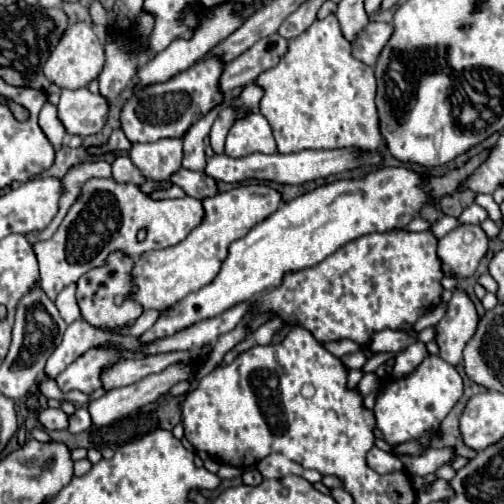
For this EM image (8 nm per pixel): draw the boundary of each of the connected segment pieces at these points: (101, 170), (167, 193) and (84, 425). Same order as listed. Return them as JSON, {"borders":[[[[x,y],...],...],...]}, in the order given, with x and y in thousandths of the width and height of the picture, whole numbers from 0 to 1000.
{"borders":[[[[171,319],[171,323],[163,323],[163,327],[143,331],[143,335],[123,351],[127,387],[119,391],[119,419],[115,419],[111,435],[107,435],[83,462],[60,462],[52,466],[62,484],[71,482],[71,478],[83,478],[83,474],[99,474],[99,470],[111,462],[111,454],[115,454],[115,446],[123,442],[123,435],[131,431],[135,415],[147,407],[147,399],[151,399],[151,391],[155,391],[155,383],[159,383],[159,371],[163,371],[175,355],[183,355],[183,351],[218,355],[218,351],[222,351],[218,327],[214,327],[210,319],[187,319],[187,323]]],[[[341,367],[333,377],[317,377],[296,385],[306,397],[359,393],[369,385],[351,367]]],[[[159,808],[159,812],[139,827],[139,847],[135,847],[135,855],[143,855],[143,859],[163,859],[163,855],[171,855],[171,851],[179,851],[179,847],[183,847],[183,831],[179,831],[175,812],[171,812],[171,808]]]]}

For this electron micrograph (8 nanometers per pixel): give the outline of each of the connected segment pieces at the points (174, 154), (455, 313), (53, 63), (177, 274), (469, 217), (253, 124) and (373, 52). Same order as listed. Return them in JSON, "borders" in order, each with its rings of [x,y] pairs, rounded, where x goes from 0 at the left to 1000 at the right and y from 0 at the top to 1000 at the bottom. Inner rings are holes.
{"borders":[[[[361,276],[266,284],[254,308],[290,355],[310,363],[337,359],[337,351],[361,331]]],[[[901,573],[901,589],[889,601],[889,621],[865,645],[865,653],[869,653],[865,681],[873,688],[873,708],[901,728],[913,724],[917,696],[948,653],[948,625],[940,601],[921,577]]],[[[147,46],[127,65],[127,77],[111,89],[111,101],[95,113],[87,129],[87,149],[99,165],[127,173],[127,177],[159,177],[171,173],[179,161],[194,157],[198,141],[206,133],[206,89],[187,65],[187,58],[171,46]]],[[[500,363],[500,367],[476,367],[456,379],[433,383],[429,391],[405,395],[401,403],[405,403],[409,431],[397,450],[389,450],[353,486],[286,502],[270,518],[266,550],[270,550],[274,581],[258,589],[270,593],[286,613],[325,613],[349,605],[381,577],[397,577],[397,569],[429,554],[444,514],[452,510],[456,482],[480,474],[484,466],[492,466],[500,450],[532,435],[532,427],[540,427],[556,411],[560,387],[532,367]]],[[[940,403],[929,415],[921,415],[921,423],[909,435],[913,435],[913,442],[944,442],[944,446],[952,446],[956,438],[968,435],[968,419]]],[[[516,224],[468,240],[448,276],[448,308],[488,312],[496,304],[548,304],[548,280],[532,240]]],[[[734,42],[714,69],[706,73],[706,81],[698,85],[698,109],[706,117],[714,117],[718,125],[742,133],[750,121],[750,109],[758,105],[762,89],[770,85],[770,77],[778,73],[782,54],[778,46],[754,46],[754,42]]]]}

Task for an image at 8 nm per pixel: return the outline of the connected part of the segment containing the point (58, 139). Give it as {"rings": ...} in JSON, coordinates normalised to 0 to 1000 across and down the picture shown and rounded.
{"rings":[[[91,204],[79,220],[79,252],[87,260],[87,268],[95,272],[95,280],[107,288],[107,296],[115,296],[123,288],[123,276],[131,268],[131,252],[115,232],[115,212],[103,204]]]}

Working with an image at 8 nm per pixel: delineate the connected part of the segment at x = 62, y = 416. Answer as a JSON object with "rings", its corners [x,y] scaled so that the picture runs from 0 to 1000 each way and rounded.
{"rings":[[[87,812],[75,819],[75,831],[91,851],[131,851],[135,847],[135,823],[123,812]]]}

